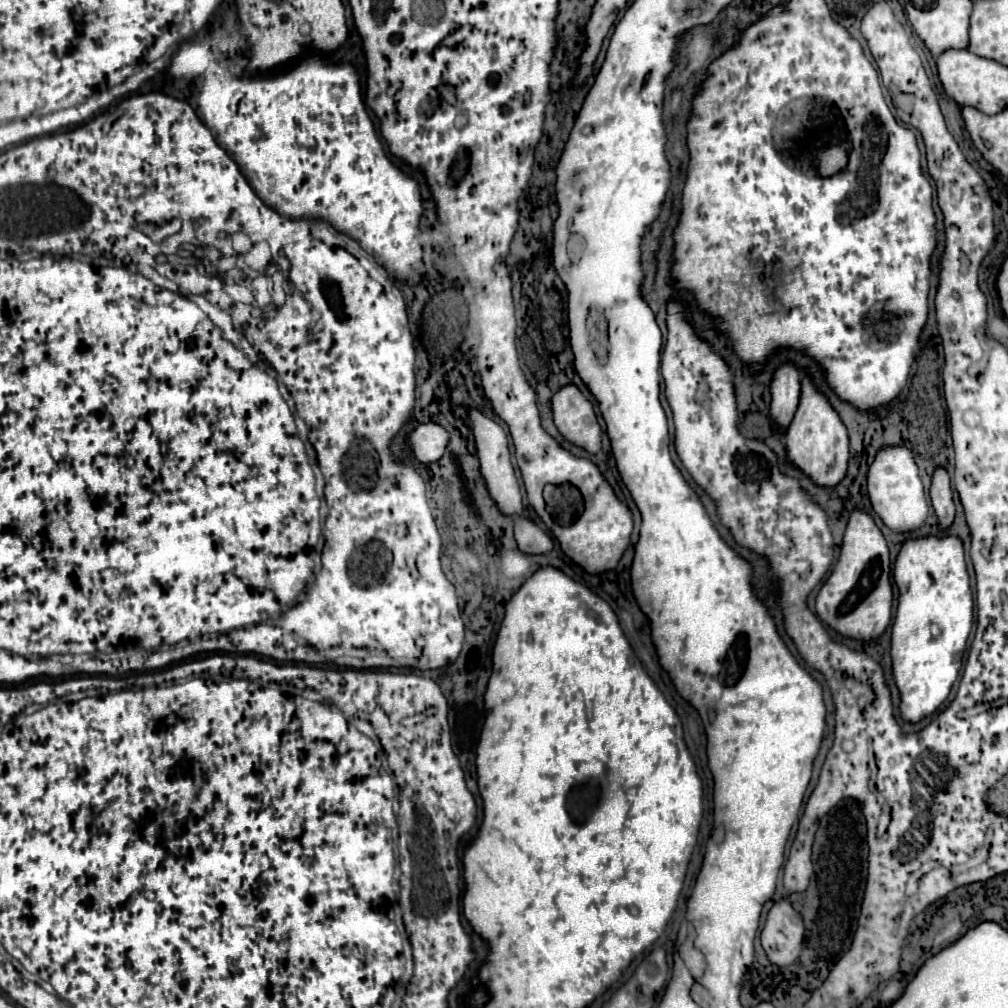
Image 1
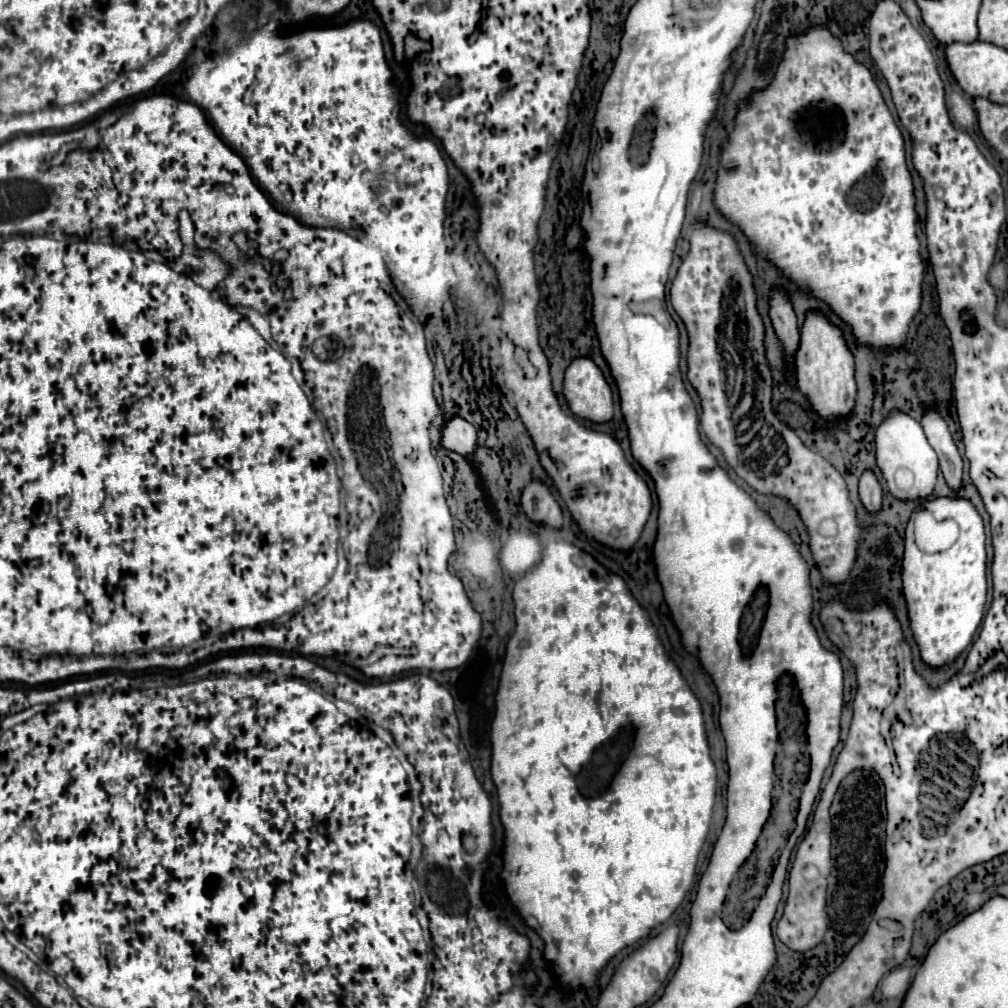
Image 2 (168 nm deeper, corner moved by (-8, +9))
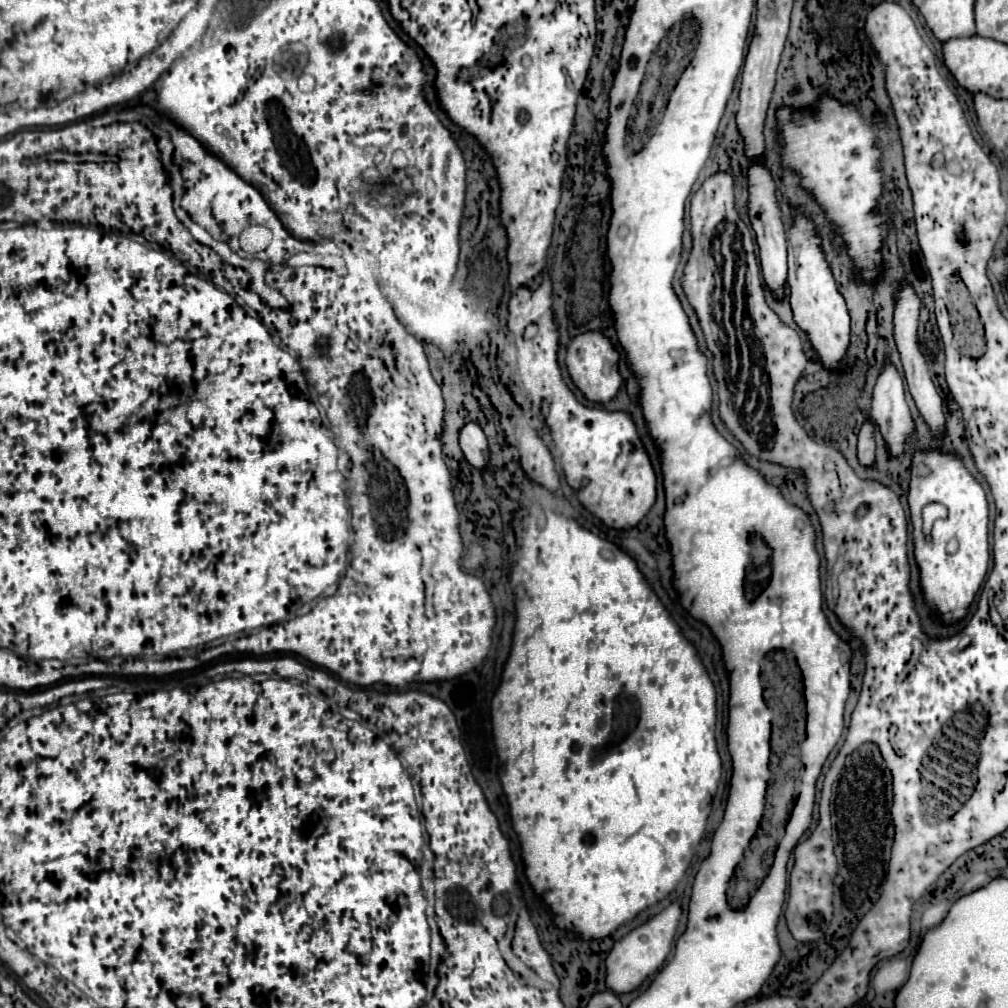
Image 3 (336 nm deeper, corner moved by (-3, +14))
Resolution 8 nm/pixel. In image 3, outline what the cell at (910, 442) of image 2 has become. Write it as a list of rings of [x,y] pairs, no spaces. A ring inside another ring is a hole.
[[[885,360],[875,382],[871,418],[879,426],[891,454],[901,456],[907,438],[913,438],[913,420],[903,394],[903,374],[891,360]]]

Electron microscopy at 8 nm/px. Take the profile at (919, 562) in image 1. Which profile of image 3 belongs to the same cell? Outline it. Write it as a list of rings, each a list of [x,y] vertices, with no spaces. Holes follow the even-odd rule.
[[[941,448],[917,450],[911,458],[909,508],[915,528],[915,560],[921,570],[925,602],[933,606],[945,622],[955,622],[967,614],[989,566],[989,504],[985,488],[969,474],[959,454]],[[929,502],[939,502],[949,512],[947,518],[933,524],[933,540],[925,538],[919,522],[919,512]],[[951,538],[959,542],[955,554],[945,550]]]

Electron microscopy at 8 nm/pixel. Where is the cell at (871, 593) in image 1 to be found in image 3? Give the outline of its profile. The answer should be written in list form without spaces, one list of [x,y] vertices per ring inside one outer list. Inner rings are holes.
[[[869,418],[863,422],[859,430],[859,462],[863,466],[871,466],[875,460],[875,422]]]

